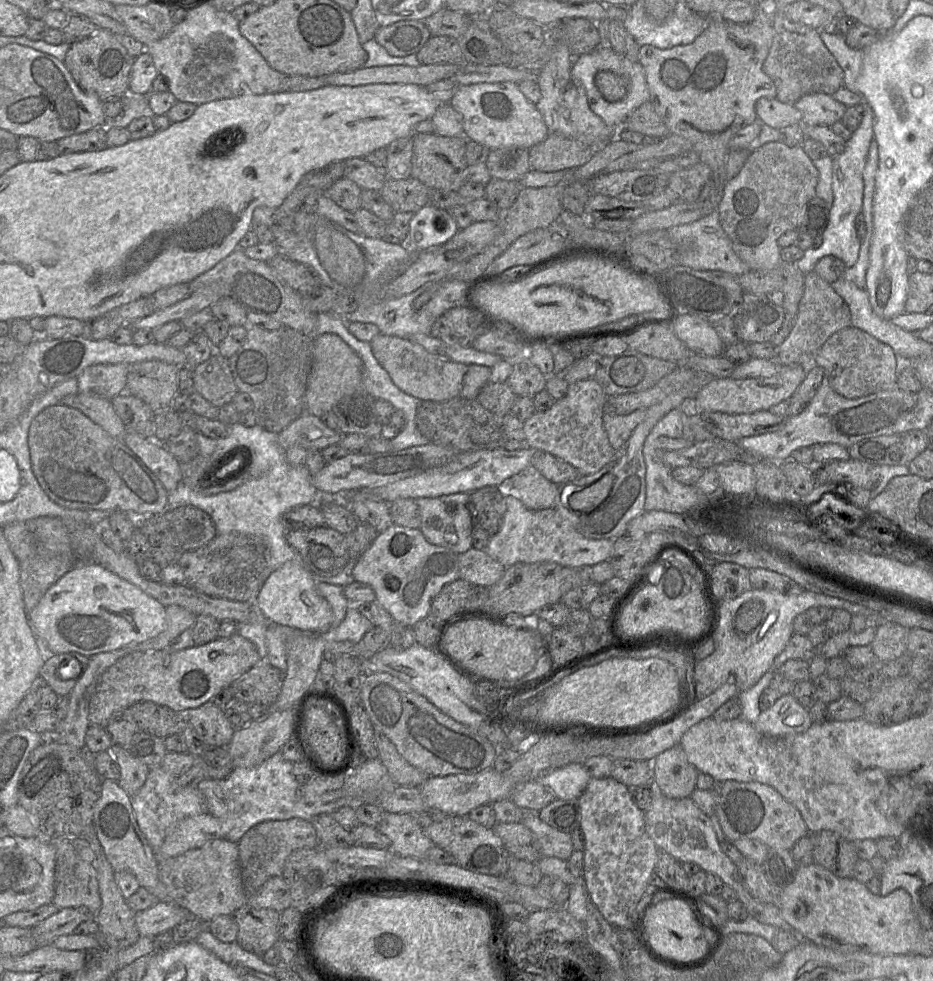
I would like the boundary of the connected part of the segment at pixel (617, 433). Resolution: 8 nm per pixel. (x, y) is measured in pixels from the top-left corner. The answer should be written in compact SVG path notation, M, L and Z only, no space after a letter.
M605 403L605 411L603 413L603 425L608 436L609 442L612 448L617 452L621 449L621 447L627 442L635 428L644 420L646 416L646 410L640 409L635 410L629 414L618 415L609 410L606 410Z

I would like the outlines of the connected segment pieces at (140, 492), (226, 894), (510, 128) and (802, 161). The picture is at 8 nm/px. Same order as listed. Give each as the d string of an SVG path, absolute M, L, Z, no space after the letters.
M57 404L45 408L31 422L28 446L33 473L47 496L59 506L74 510L133 512L142 518L166 511L168 491L123 441L107 433L75 408Z
M214 839L179 856L158 857L158 875L167 890L168 899L203 922L209 923L220 915L232 916L247 903L239 869L237 843L228 839Z
M505 81L462 85L456 90L449 104L463 117L463 136L489 149L530 149L549 134L536 105L522 94L517 83Z
M771 142L762 146L754 144L740 172L726 182L717 209L720 224L729 237L735 253L751 270L774 270L781 267L778 238L786 231L797 227L803 207L816 196L818 180L819 173L801 146L789 147L781 142Z

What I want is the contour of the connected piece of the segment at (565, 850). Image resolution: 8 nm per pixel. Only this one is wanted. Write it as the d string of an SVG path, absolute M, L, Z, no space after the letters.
M523 810L523 823L535 836L541 856L568 860L574 848L570 833L561 832L543 822L538 812Z

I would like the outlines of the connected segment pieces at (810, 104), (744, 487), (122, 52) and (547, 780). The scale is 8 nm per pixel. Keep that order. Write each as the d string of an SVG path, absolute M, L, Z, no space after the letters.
M809 93L799 98L794 106L802 114L803 126L832 126L843 117L847 106L825 93Z
M732 461L720 464L715 468L722 491L736 495L750 495L755 492L756 476L754 462Z
M98 29L90 36L70 44L64 64L79 87L89 94L95 94L101 101L106 101L127 94L134 60L117 35L109 30Z
M572 763L547 771L535 780L548 787L556 799L570 800L580 797L590 779L582 764Z

